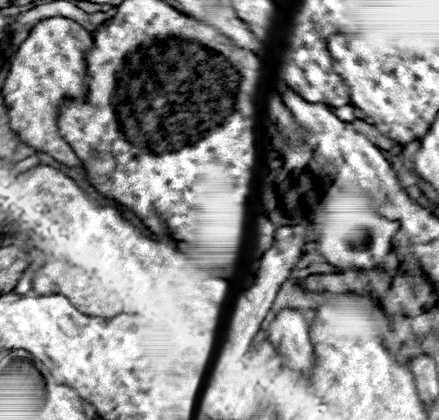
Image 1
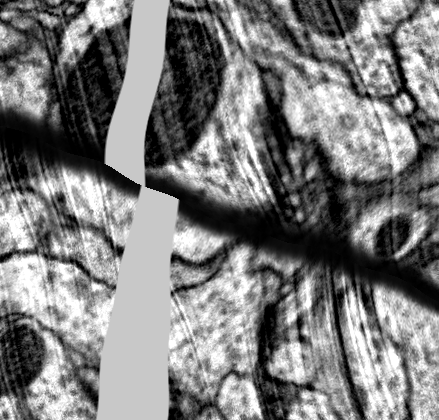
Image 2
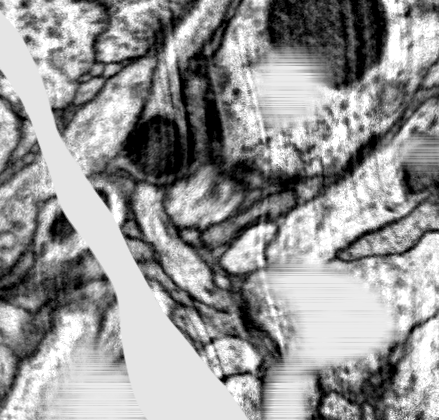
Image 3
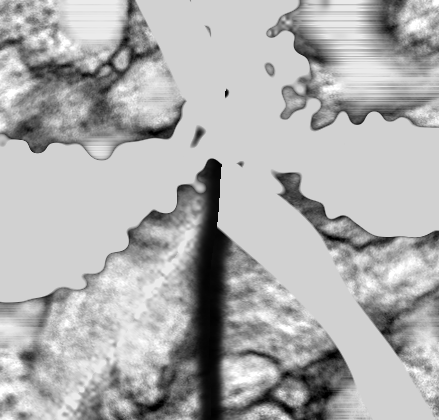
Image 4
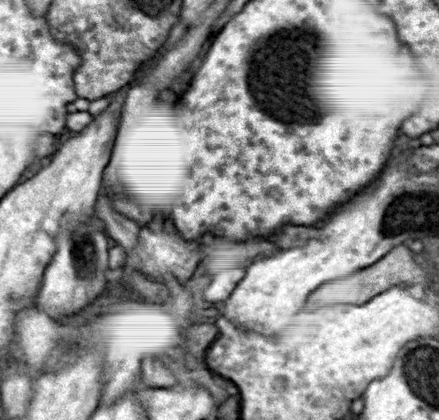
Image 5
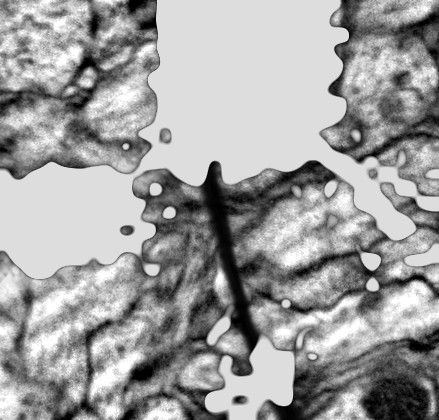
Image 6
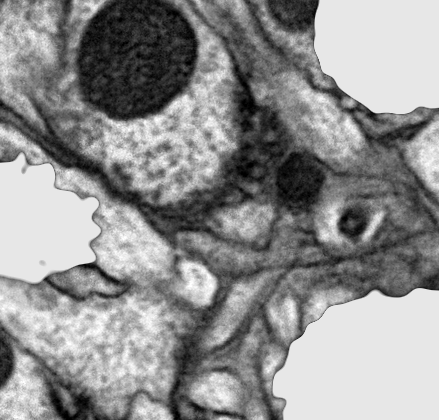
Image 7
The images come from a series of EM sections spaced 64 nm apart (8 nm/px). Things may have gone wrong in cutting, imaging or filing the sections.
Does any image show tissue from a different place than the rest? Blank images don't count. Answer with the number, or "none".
none

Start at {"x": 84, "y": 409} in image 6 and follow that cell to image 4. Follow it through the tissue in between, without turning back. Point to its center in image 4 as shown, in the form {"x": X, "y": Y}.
{"x": 120, "y": 415}

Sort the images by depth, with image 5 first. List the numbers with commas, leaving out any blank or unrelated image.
5, 3, 1, 7, 2, 4, 6

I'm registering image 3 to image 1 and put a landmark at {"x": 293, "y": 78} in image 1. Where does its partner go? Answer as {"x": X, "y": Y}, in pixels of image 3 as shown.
{"x": 150, "y": 32}

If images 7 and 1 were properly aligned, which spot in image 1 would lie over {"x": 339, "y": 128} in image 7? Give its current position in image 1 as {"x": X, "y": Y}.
{"x": 344, "y": 140}

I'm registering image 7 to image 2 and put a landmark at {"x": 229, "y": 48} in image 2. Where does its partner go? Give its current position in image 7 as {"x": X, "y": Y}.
{"x": 203, "y": 33}

